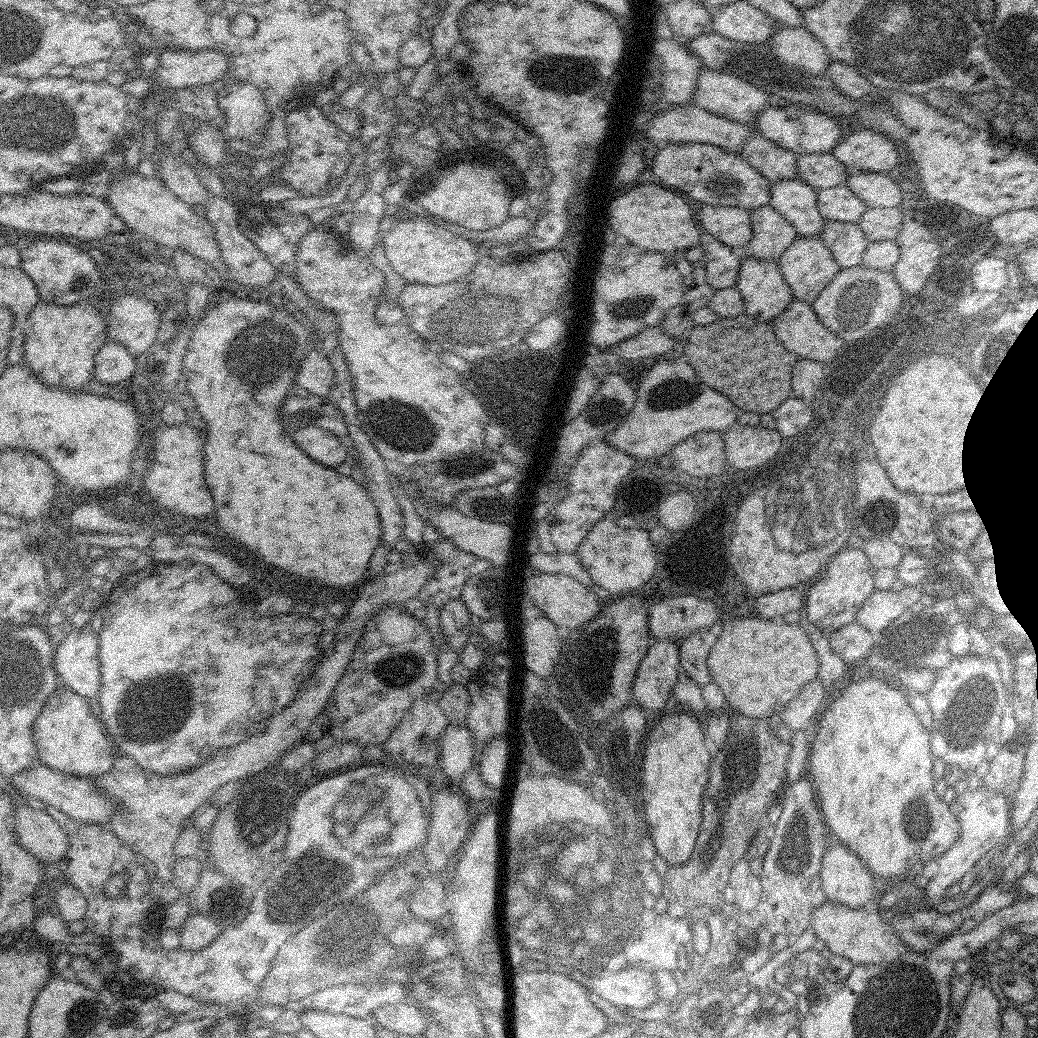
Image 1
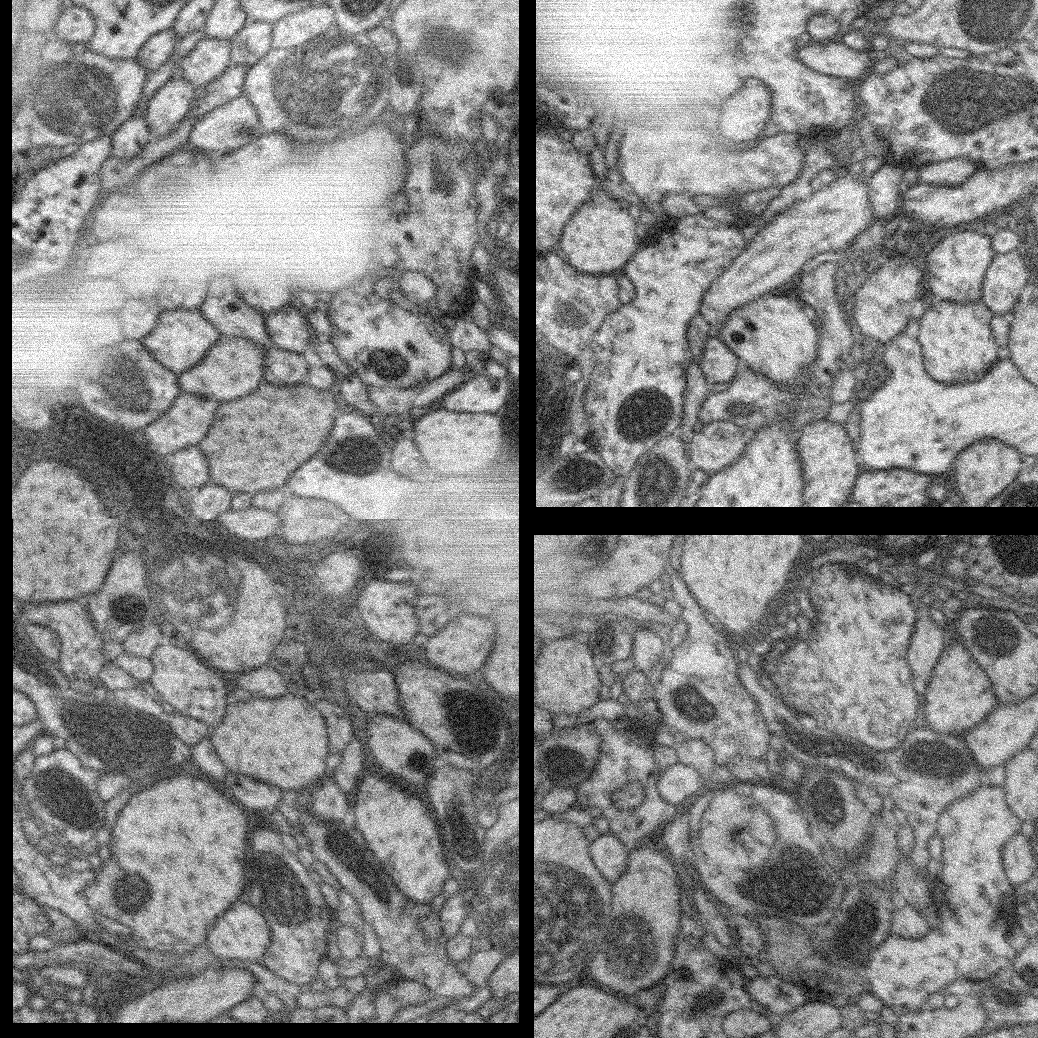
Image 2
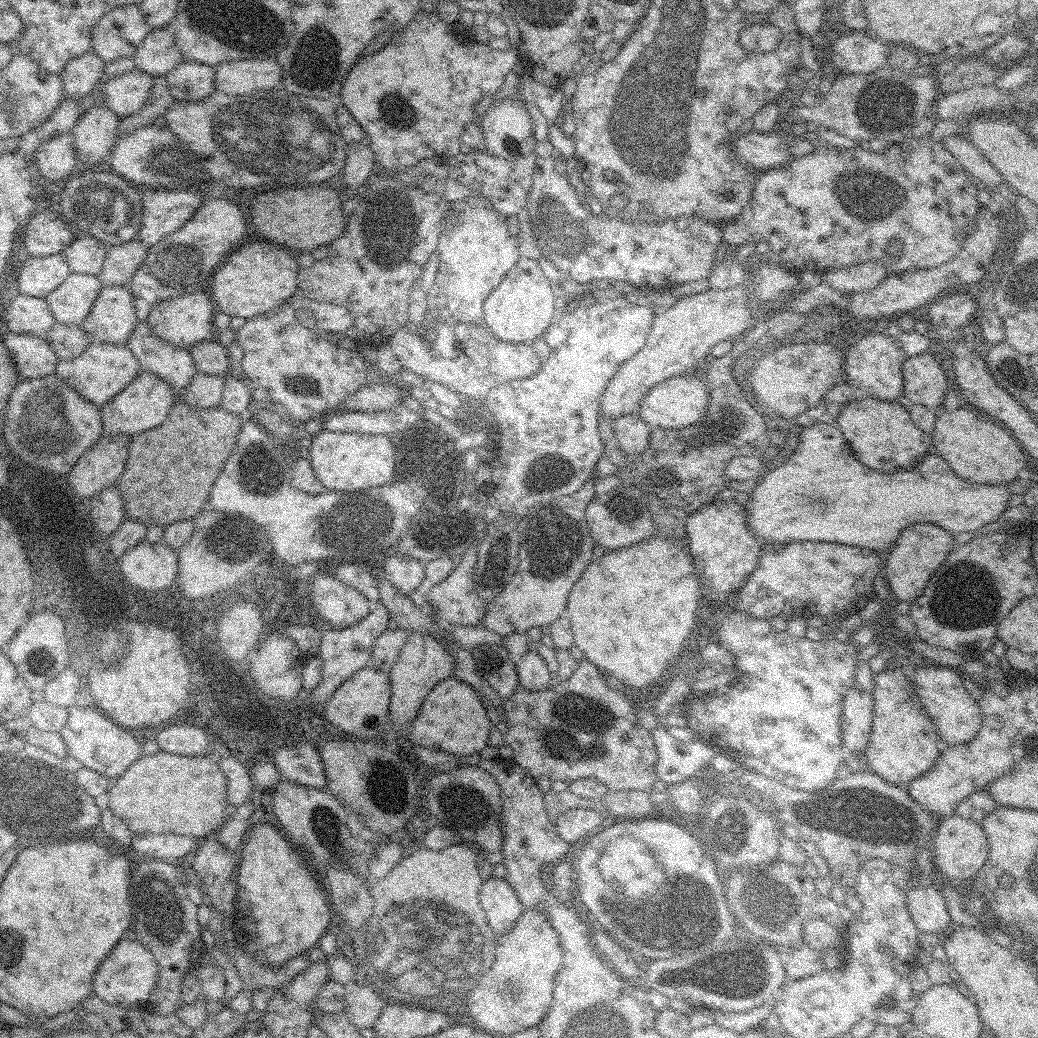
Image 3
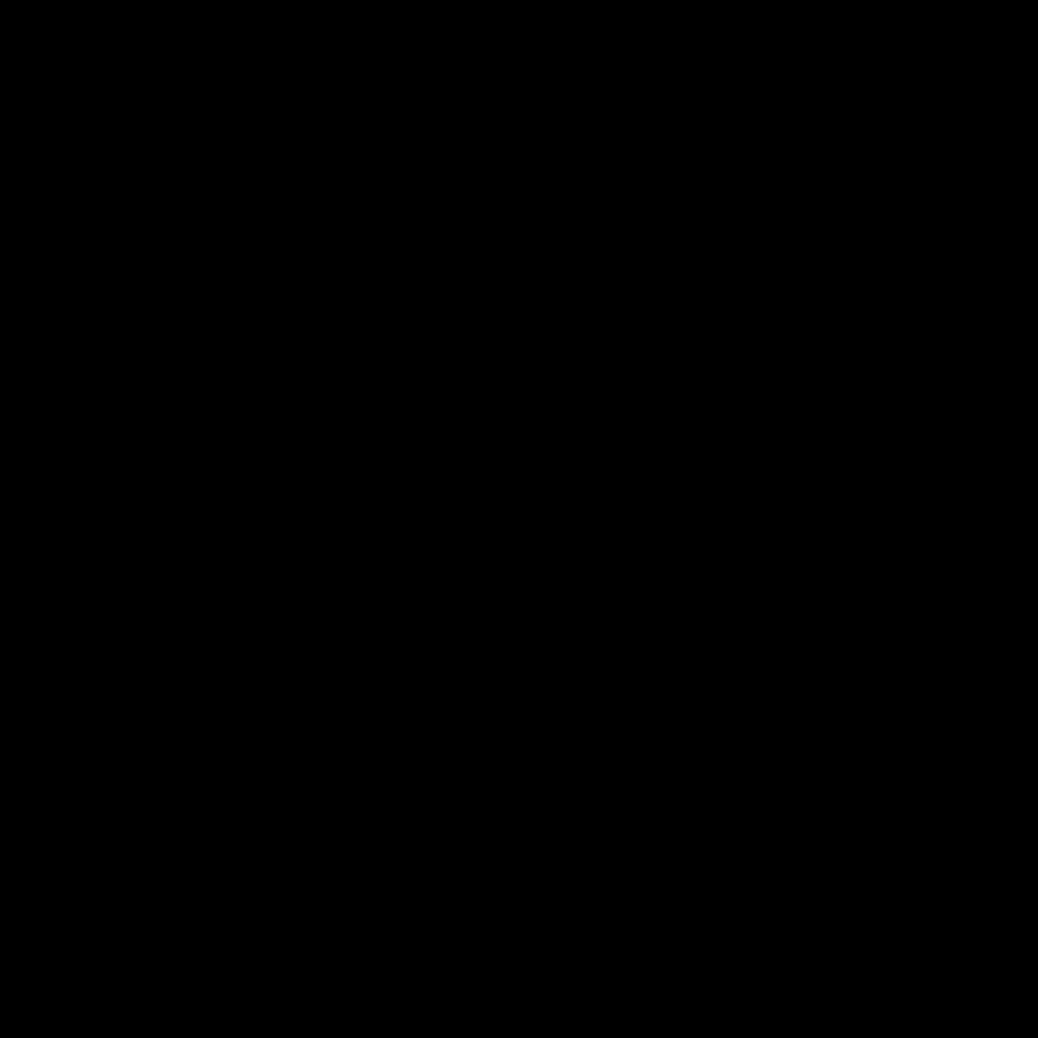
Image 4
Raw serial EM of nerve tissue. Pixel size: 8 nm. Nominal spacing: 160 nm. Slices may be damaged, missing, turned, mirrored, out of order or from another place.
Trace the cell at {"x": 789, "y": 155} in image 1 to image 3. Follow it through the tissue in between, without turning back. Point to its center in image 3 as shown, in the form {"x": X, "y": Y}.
{"x": 122, "y": 259}

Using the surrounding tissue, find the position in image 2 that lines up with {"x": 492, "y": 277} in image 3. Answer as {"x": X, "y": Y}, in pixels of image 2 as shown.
{"x": 565, "y": 206}

